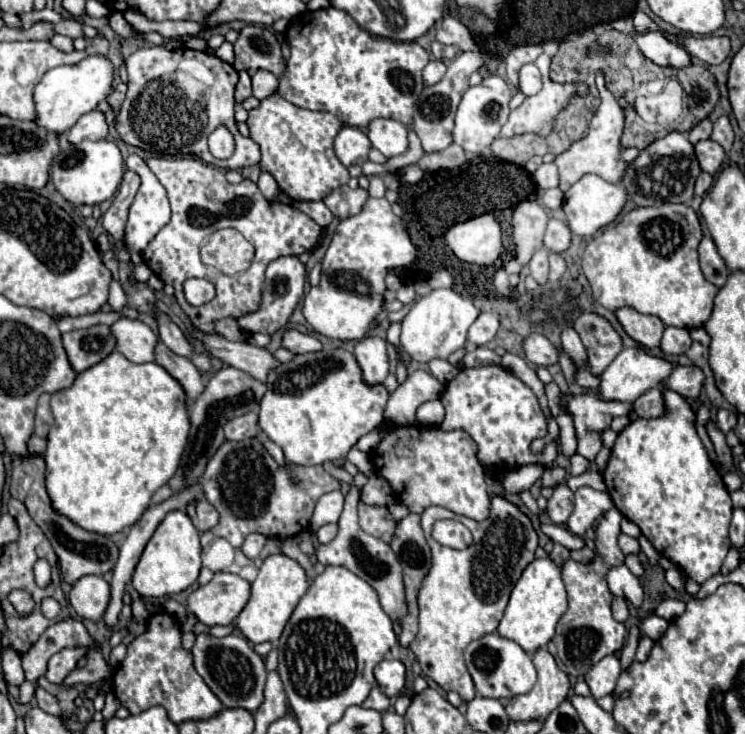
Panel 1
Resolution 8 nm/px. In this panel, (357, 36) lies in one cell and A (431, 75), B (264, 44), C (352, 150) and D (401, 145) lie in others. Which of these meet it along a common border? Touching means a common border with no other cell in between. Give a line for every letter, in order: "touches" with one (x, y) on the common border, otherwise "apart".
A: touches (422, 72)
B: touches (285, 69)
C: touches (355, 127)
D: touches (391, 119)

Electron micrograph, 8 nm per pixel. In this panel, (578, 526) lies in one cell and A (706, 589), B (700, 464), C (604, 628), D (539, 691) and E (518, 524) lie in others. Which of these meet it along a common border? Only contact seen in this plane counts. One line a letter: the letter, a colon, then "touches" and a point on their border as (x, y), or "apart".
A: apart
B: touches (610, 498)
C: touches (605, 512)
D: apart
E: apart

